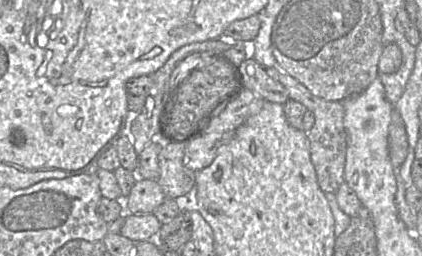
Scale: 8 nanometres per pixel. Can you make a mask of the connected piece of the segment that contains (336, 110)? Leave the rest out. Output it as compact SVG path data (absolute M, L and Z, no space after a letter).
M278 67L266 69L268 74L279 81L288 91L289 99L302 103L315 116L315 123L308 131L309 151L316 171L320 188L325 192L336 193L345 182L345 166L347 154L347 134L344 126L345 109L342 101L328 101L311 93L294 77Z

